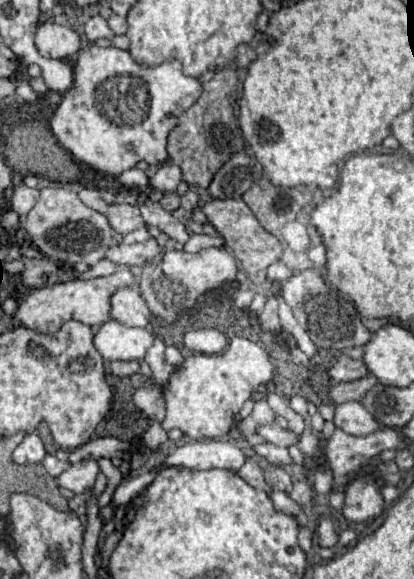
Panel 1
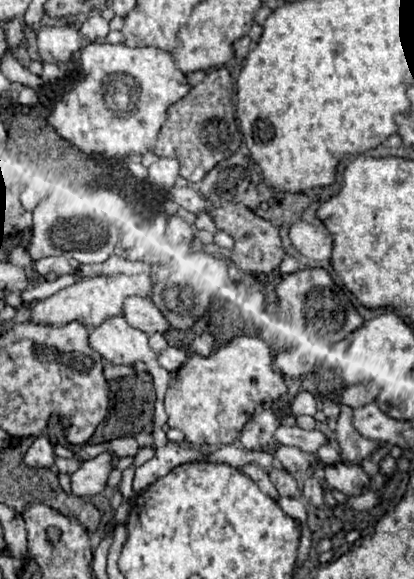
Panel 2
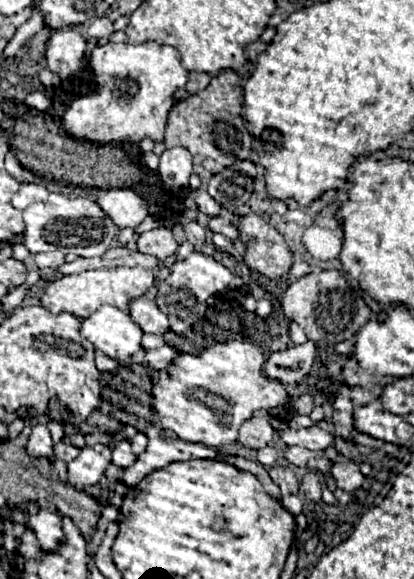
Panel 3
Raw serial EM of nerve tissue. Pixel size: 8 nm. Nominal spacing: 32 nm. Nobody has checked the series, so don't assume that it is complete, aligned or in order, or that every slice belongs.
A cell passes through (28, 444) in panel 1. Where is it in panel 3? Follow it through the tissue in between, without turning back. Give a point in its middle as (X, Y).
(40, 444)

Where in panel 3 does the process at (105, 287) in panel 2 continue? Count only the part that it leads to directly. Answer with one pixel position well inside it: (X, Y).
(81, 295)

